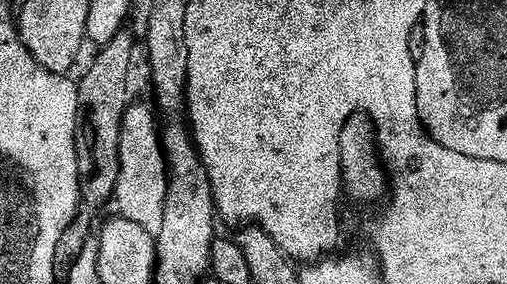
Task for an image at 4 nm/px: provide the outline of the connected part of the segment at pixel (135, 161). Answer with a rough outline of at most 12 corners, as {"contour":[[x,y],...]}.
{"contour":[[132,104],[120,135],[118,216],[158,235],[168,174],[161,129]]}

